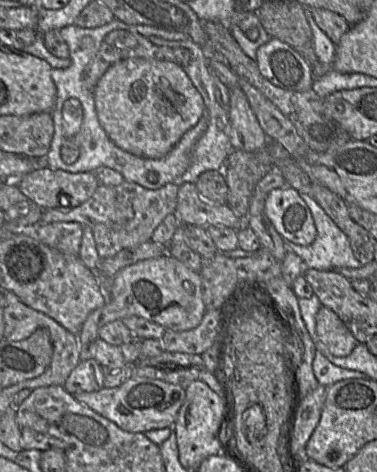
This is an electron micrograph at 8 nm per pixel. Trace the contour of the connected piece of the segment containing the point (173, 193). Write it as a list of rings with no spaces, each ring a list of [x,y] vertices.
[[[124,181],[117,186],[99,185],[94,194],[84,203],[77,207],[60,207],[47,209],[42,212],[40,223],[54,222],[78,222],[91,228],[98,254],[102,259],[114,256],[119,251],[130,248],[151,240],[152,234],[161,221],[171,213],[174,213],[177,205],[179,185],[167,183],[163,187],[150,190],[141,185]]]

